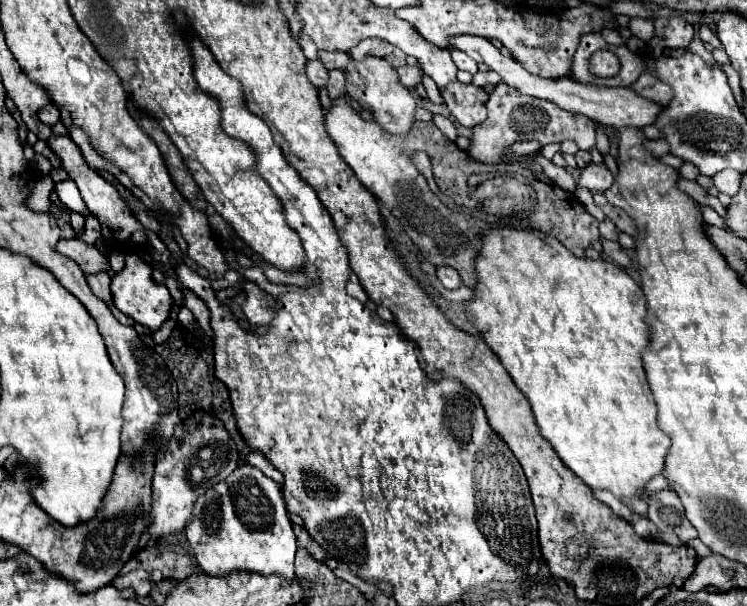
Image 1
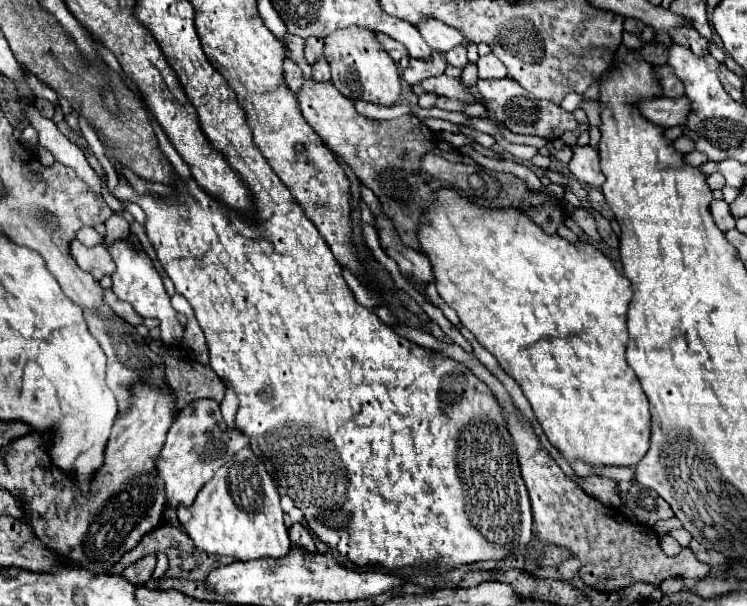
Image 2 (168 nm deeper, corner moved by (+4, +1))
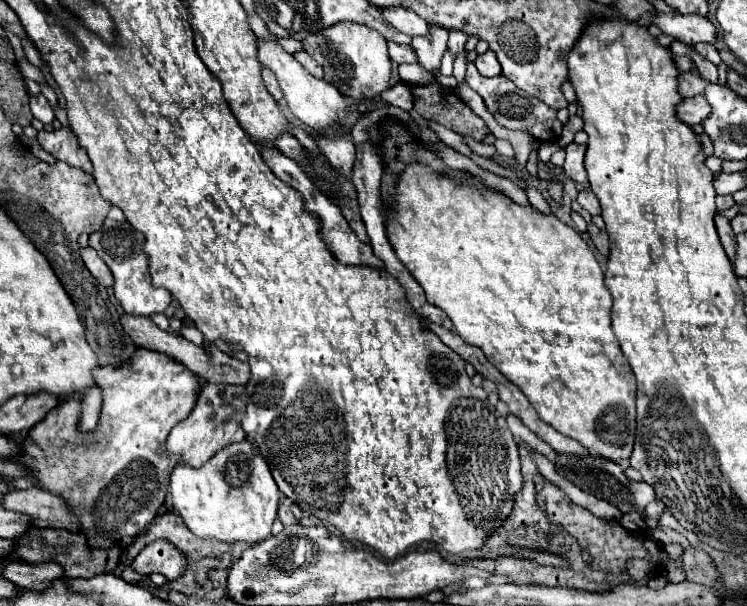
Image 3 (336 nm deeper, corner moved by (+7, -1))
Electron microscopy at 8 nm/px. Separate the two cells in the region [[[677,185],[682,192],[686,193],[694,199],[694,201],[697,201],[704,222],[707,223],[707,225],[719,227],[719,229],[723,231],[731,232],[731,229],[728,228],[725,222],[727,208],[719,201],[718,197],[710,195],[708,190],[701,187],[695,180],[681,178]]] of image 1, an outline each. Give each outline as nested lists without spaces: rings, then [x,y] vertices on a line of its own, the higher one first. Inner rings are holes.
[[[681,178],[677,185],[682,192],[686,193],[694,201],[697,201],[699,206],[708,206],[714,209],[719,217],[727,217],[727,208],[725,205],[719,201],[718,197],[710,195],[708,190],[701,187],[697,181]]]
[[[699,206],[699,208],[704,218],[704,222],[707,223],[707,225],[719,227],[719,229],[723,231],[731,232],[731,229],[728,228],[728,225],[726,225],[725,218],[719,217],[714,209],[711,209],[708,206]]]

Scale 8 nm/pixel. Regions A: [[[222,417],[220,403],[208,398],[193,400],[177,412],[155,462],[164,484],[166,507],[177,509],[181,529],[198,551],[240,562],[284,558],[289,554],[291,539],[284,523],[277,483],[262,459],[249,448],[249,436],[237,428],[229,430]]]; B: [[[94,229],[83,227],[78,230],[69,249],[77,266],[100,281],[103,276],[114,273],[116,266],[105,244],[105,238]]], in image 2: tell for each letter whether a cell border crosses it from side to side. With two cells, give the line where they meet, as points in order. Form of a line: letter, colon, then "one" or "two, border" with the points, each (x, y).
A: two, border (248, 445), (213, 474), (197, 492), (191, 504), (181, 505), (177, 509)
B: two, border (74, 237), (86, 246), (93, 246), (97, 243), (104, 244)

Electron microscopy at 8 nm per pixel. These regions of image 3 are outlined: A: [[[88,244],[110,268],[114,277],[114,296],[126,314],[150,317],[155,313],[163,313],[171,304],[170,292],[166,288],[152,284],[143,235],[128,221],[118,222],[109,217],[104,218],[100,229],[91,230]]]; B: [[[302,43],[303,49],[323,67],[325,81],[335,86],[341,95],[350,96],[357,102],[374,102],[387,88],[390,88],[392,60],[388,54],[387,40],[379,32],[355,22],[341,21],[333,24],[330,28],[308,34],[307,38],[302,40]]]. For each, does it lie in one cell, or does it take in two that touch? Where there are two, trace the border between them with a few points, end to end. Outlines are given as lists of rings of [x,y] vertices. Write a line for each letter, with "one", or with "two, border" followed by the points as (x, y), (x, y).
A: one
B: one

